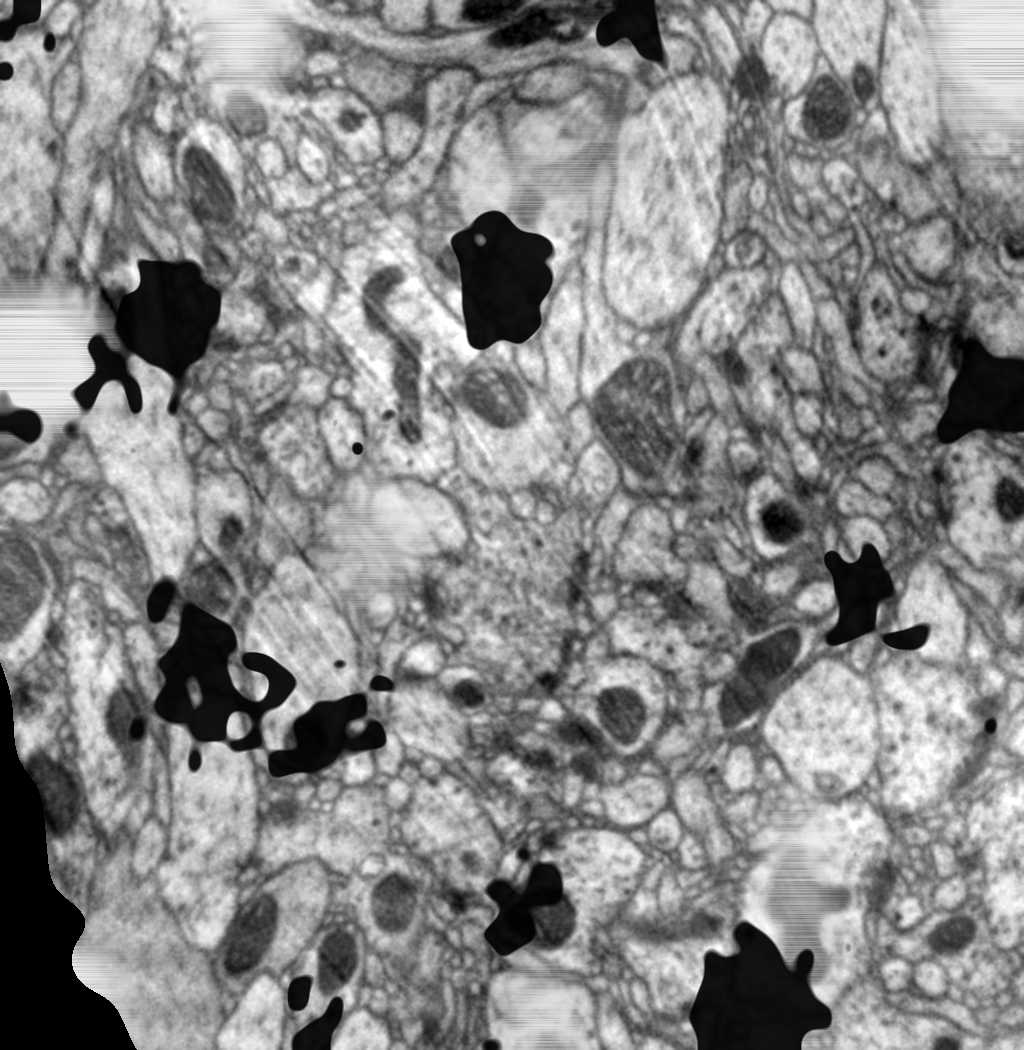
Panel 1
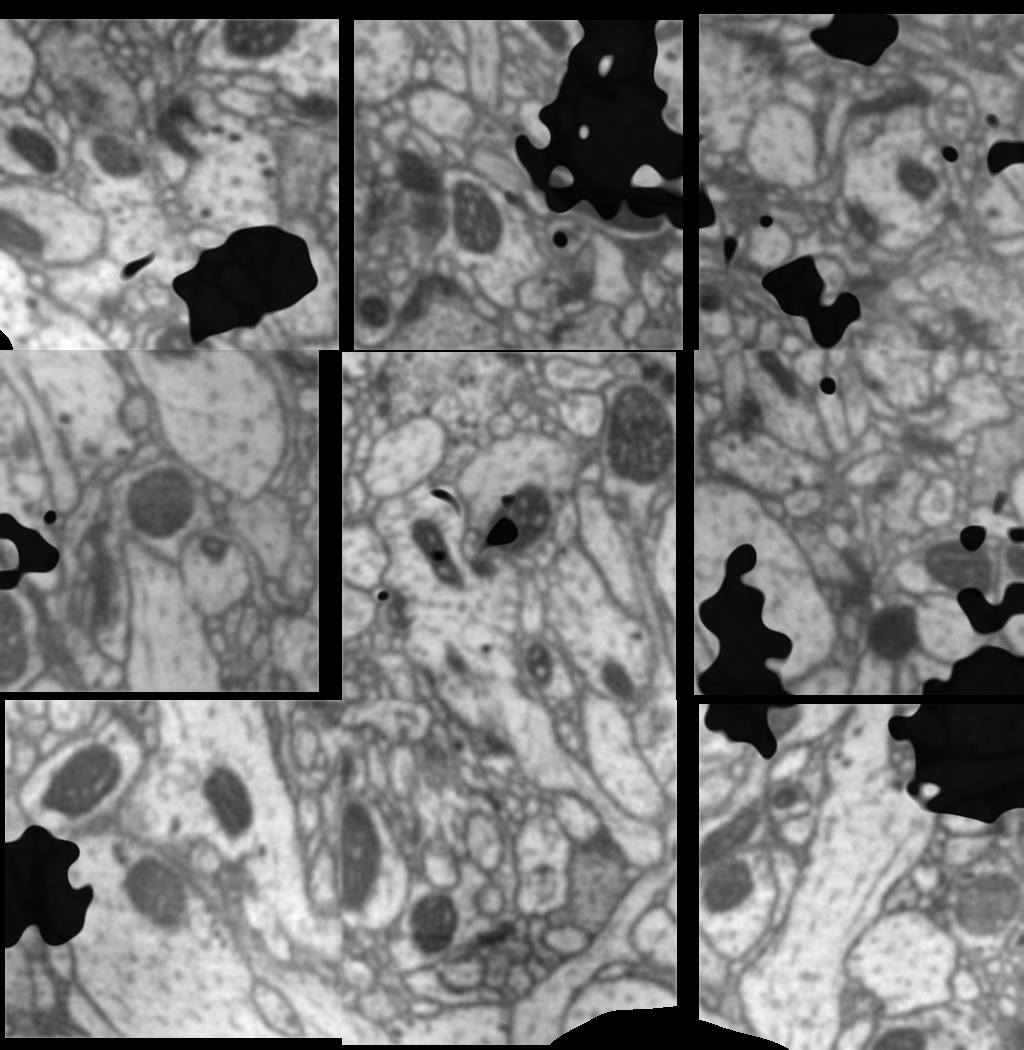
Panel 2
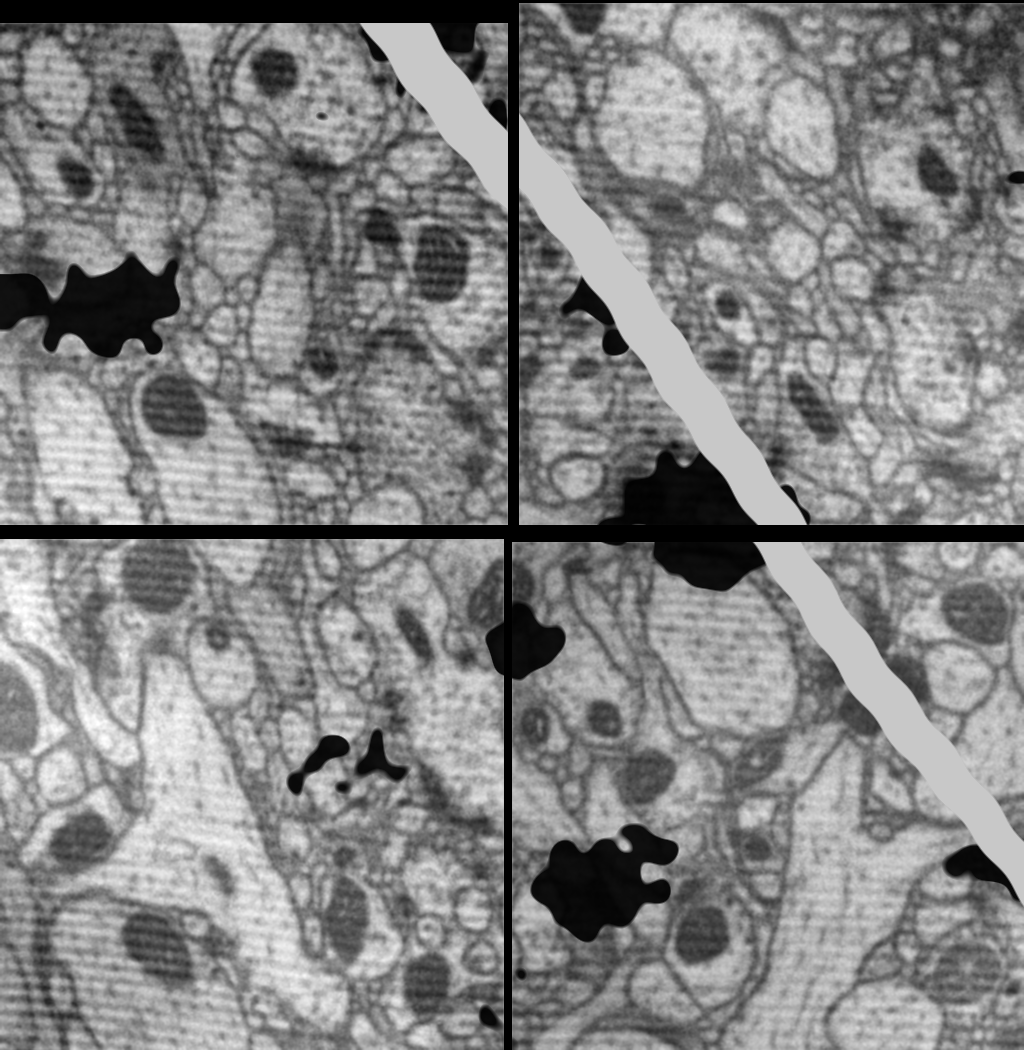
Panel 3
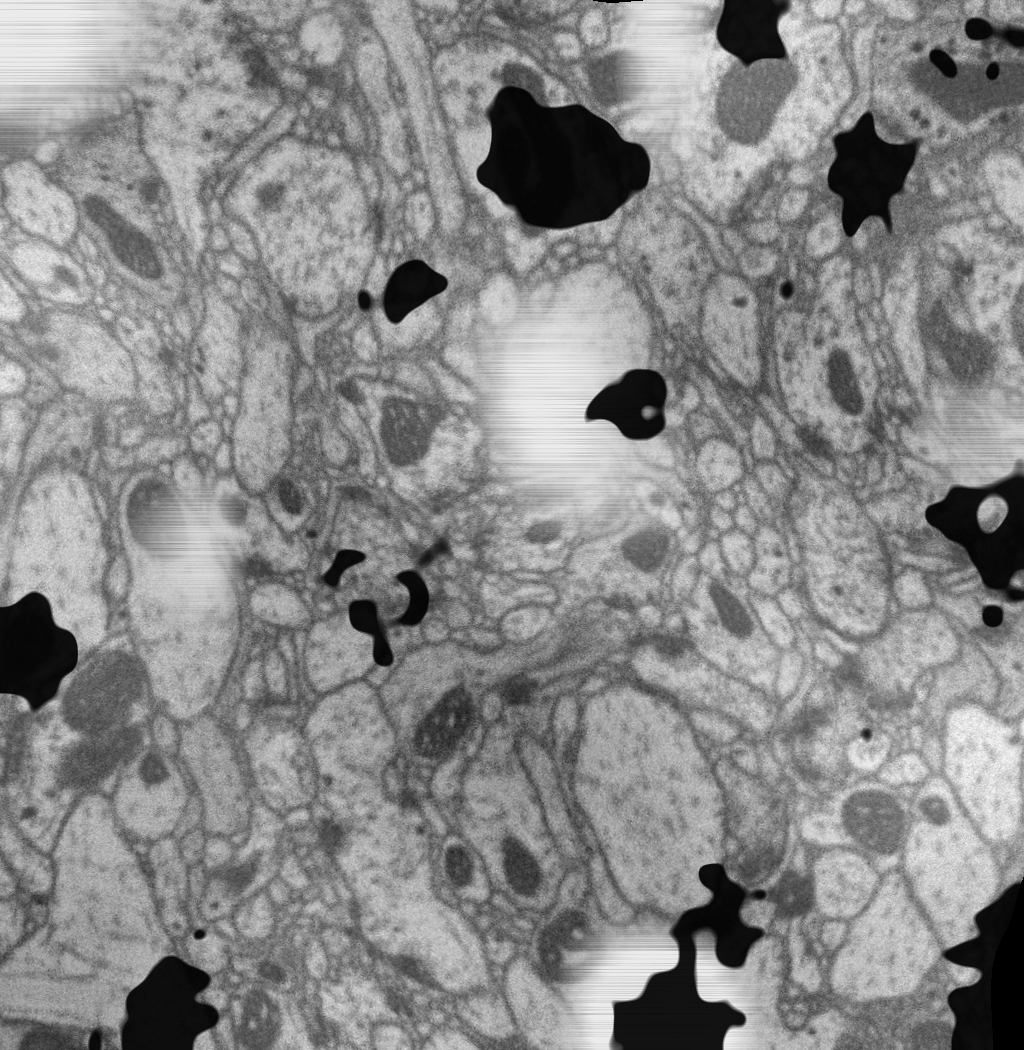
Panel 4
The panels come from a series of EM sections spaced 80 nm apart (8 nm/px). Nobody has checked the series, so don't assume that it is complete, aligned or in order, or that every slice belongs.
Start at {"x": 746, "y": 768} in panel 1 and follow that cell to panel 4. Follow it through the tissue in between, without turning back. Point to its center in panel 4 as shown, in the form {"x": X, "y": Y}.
{"x": 497, "y": 298}

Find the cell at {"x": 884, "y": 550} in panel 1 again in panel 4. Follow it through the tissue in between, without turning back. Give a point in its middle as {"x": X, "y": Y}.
{"x": 720, "y": 463}

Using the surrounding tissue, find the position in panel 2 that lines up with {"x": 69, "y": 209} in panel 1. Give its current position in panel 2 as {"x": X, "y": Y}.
{"x": 231, "y": 923}

